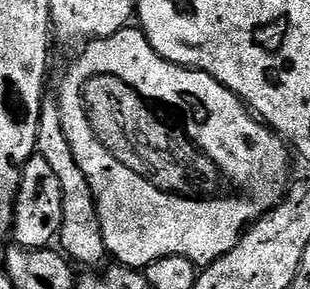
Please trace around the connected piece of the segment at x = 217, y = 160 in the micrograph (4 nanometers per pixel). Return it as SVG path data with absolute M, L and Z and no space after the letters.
M131 25L124 27L115 35L90 40L80 51L83 52L72 61L71 68L64 73L63 80L59 83L57 102L65 137L69 137L69 149L73 151L73 157L77 157L77 165L81 165L81 173L85 173L89 181L89 189L93 191L101 221L103 240L110 258L116 264L145 269L153 261L161 261L161 257L185 257L197 265L212 263L225 253L229 253L229 249L236 247L247 228L257 222L262 215L268 215L285 198L289 186L287 174L291 171L292 155L288 144L266 123L256 118L243 100L238 99L225 85L209 77L209 73L193 71L189 67L178 67L176 63L163 59L155 52L142 30Z

